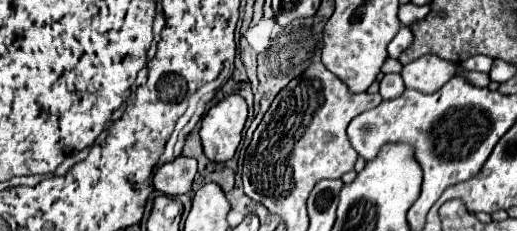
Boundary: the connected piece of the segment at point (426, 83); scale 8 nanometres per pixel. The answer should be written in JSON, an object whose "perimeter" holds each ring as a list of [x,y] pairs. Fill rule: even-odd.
{"perimeter":[[[438,55],[420,57],[402,67],[402,79],[408,89],[416,89],[422,93],[438,91],[446,81],[450,81],[456,73],[456,65],[442,61]]]}

